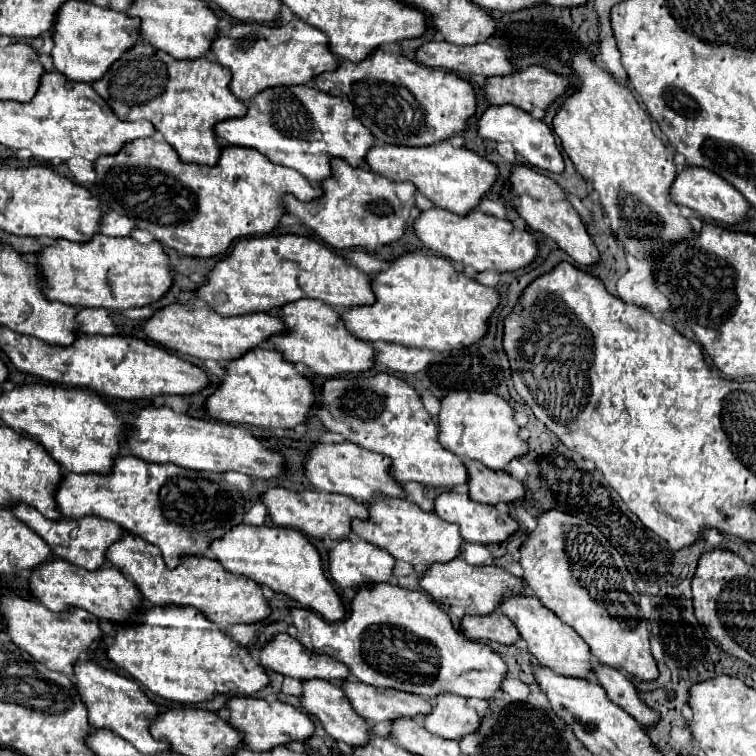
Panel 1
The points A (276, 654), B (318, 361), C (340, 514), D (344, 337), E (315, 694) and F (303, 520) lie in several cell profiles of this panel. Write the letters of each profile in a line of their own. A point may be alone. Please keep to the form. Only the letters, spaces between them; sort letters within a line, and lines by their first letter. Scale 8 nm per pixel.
A
B D
C F
E

